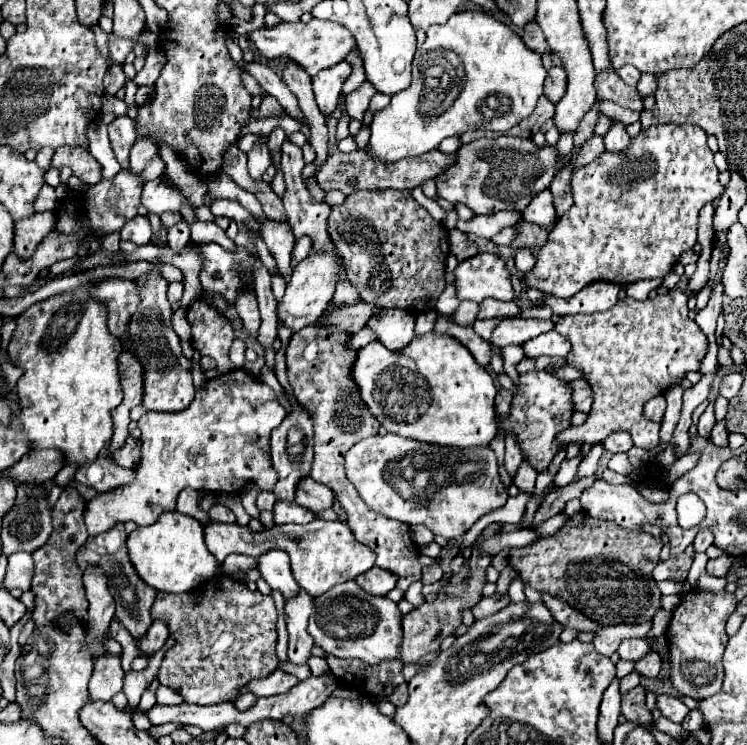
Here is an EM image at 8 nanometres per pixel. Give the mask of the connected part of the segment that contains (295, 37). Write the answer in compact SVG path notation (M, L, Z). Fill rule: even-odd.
M313 18L307 24L303 24L303 22L293 22L293 24L279 22L277 26L271 26L271 28L263 26L263 28L249 32L247 38L249 38L249 42L253 42L253 46L257 48L257 52L263 58L267 58L267 60L269 58L271 60L273 58L291 58L291 60L299 62L309 72L309 76L315 76L319 70L329 68L329 66L345 60L345 56L355 46L355 40L345 26L329 22L329 20L317 20L317 18Z

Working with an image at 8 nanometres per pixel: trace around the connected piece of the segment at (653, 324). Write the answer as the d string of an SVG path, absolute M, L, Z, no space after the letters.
M673 288L665 296L647 298L643 302L637 302L633 298L619 300L609 312L597 312L589 316L561 316L555 324L555 330L563 334L571 342L571 352L567 356L567 364L575 364L581 372L587 384L591 386L595 394L595 404L585 420L585 424L565 430L557 434L557 444L563 442L601 442L611 432L627 430L635 442L635 446L645 450L655 450L659 446L659 426L643 418L643 406L651 398L663 394L669 386L679 384L689 370L697 370L701 358L707 350L707 338L703 330L695 324L695 320L689 318L687 308L687 294Z

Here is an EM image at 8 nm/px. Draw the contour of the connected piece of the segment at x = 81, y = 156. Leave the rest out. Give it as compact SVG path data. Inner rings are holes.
M59 148L51 160L51 166L69 166L77 178L91 186L103 178L101 164L91 156L87 148Z

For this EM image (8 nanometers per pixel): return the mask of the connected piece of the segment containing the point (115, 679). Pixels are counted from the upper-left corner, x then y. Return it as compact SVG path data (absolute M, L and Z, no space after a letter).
M105 654L95 662L93 676L89 680L89 700L111 702L111 698L123 688L123 668L117 656Z

